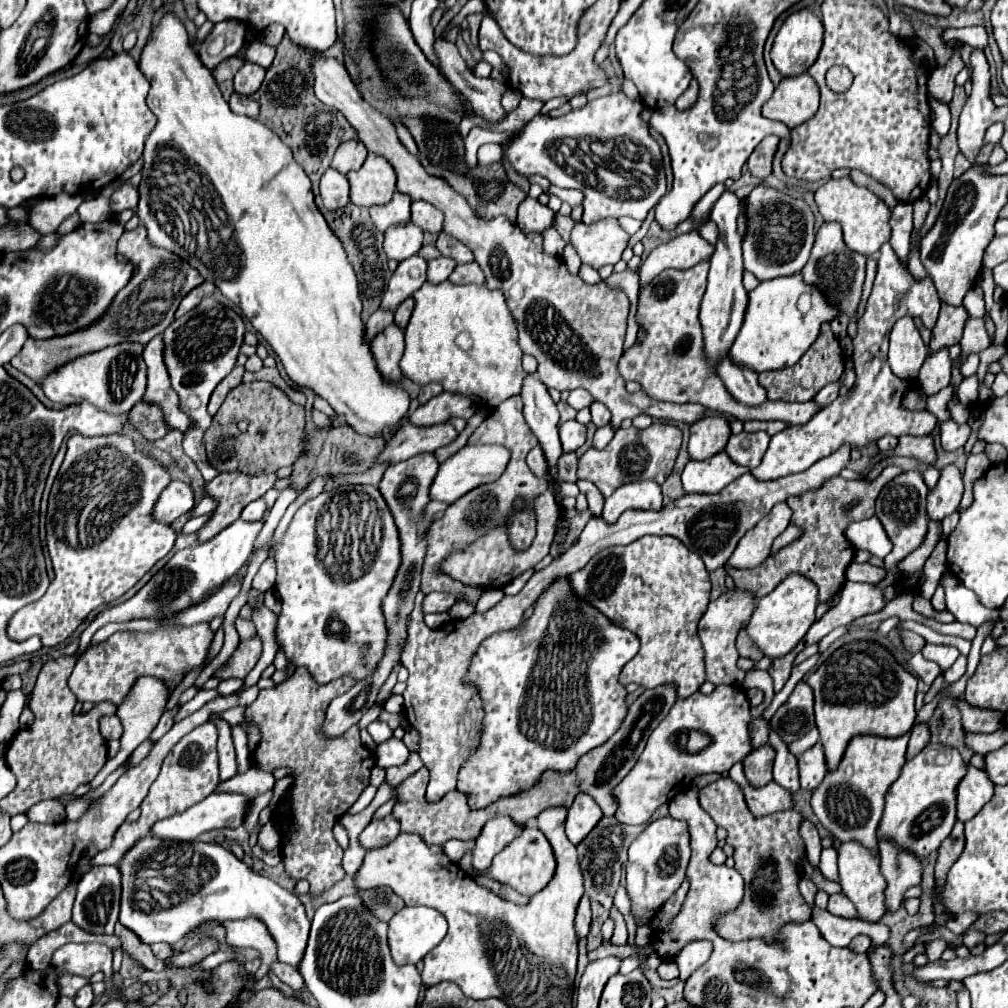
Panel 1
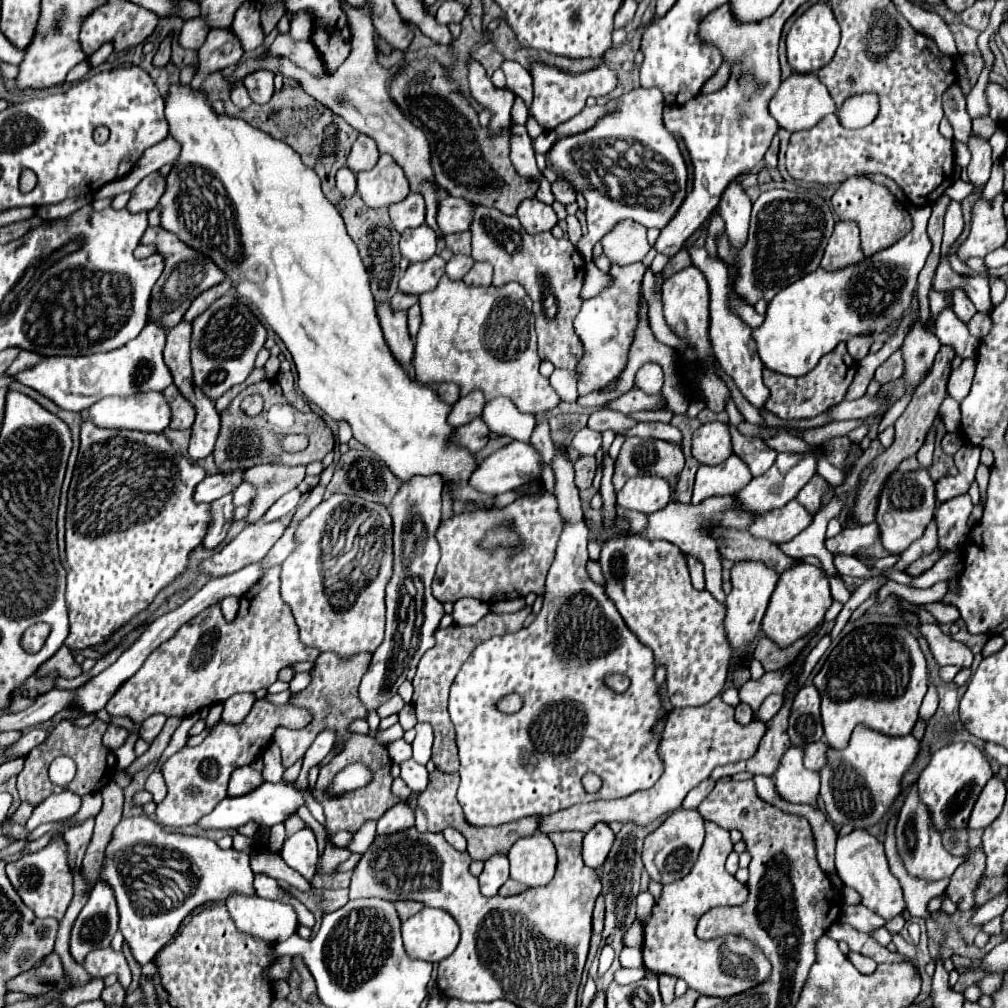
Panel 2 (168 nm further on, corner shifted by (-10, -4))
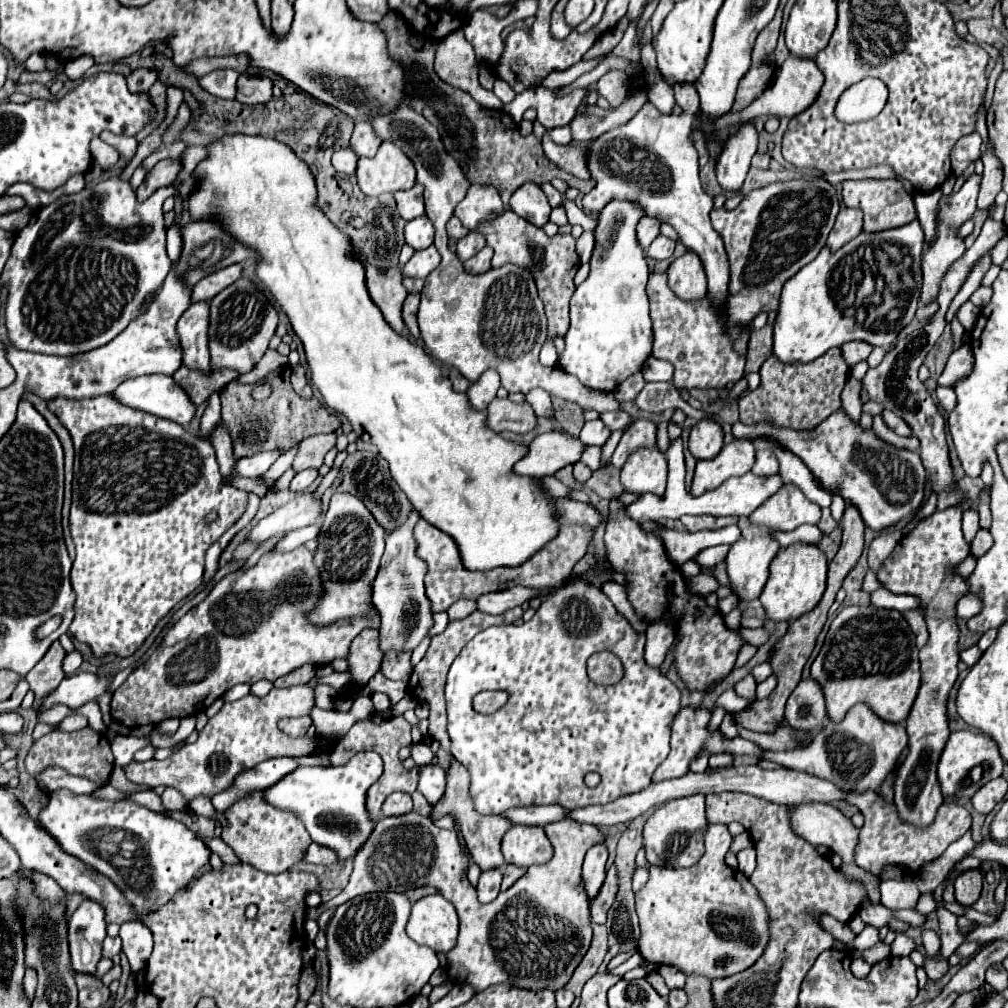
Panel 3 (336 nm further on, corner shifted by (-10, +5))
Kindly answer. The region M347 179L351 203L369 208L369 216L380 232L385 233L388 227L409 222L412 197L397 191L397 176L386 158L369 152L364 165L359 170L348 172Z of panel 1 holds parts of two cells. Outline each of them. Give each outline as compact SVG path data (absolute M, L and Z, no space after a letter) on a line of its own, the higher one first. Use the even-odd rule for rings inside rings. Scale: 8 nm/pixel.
M372 152L359 170L347 174L351 203L369 208L388 204L397 192L397 176L390 162Z
M394 192L388 204L371 206L369 216L380 232L385 233L388 227L406 224L411 215L412 197L403 192Z

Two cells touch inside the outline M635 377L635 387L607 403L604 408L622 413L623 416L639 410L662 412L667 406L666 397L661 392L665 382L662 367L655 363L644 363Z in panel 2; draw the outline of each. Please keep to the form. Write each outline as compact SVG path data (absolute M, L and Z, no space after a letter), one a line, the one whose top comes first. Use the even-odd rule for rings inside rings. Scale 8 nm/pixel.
M644 363L635 375L635 387L640 388L646 394L658 394L662 391L665 376L662 367L655 363Z
M638 387L632 388L627 394L618 397L616 400L607 403L605 409L622 413L623 416L640 411L660 411L667 406L666 397L662 392L658 394L646 394Z

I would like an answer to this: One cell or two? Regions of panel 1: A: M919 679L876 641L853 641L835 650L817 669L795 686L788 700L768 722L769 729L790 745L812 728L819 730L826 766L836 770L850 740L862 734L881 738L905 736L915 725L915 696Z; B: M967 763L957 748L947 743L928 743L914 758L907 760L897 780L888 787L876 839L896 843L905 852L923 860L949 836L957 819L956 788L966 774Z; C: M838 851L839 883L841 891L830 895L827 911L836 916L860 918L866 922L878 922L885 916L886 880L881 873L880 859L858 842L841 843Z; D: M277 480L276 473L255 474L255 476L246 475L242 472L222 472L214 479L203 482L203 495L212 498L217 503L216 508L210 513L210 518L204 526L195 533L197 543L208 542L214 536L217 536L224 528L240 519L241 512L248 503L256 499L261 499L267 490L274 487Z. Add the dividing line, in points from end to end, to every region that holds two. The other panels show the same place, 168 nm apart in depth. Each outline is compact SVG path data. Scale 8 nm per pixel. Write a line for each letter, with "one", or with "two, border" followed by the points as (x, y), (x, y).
A: two, border (805, 679), (813, 693), (814, 722), (816, 726)
B: one
C: two, border (840, 891), (854, 906), (856, 916)
D: one

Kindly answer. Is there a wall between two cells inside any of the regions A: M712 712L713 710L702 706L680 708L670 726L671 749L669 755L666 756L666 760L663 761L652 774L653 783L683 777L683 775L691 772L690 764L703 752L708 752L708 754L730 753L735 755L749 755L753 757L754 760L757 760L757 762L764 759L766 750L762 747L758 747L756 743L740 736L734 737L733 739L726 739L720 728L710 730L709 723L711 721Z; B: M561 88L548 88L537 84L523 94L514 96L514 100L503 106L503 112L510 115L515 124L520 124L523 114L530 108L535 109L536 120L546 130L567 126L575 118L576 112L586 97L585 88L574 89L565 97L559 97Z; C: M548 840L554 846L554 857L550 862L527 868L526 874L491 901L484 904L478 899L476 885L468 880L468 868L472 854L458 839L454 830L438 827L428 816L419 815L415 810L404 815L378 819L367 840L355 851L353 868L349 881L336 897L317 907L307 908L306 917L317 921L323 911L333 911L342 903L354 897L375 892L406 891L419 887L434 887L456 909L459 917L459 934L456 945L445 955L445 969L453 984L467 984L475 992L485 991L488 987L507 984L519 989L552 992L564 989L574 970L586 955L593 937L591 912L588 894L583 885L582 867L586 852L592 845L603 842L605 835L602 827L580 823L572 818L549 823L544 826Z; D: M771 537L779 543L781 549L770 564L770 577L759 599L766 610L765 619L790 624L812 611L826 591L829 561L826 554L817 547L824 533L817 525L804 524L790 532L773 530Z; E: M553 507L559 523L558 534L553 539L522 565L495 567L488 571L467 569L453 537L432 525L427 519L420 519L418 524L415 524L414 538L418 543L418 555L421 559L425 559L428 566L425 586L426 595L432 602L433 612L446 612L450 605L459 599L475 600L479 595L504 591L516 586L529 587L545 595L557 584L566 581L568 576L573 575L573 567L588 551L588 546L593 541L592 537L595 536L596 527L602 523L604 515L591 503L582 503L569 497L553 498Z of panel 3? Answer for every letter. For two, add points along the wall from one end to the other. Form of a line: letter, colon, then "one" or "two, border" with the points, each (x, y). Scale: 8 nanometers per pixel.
A: one
B: one
C: one
D: two, border (816, 545), (799, 542), (781, 549)
E: one

